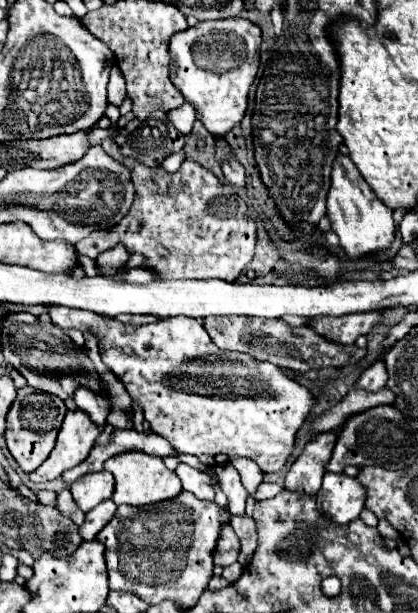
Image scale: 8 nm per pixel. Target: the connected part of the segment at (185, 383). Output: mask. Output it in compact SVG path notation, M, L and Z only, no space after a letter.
M51 306L49 316L51 322L61 330L93 330L99 340L101 360L105 362L109 372L113 372L123 382L129 396L139 402L145 420L151 424L151 430L167 438L177 452L193 454L205 466L227 464L233 458L245 456L253 460L263 472L279 472L293 452L297 430L305 422L311 406L315 404L315 398L305 386L293 382L275 366L273 380L229 380L225 376L213 380L211 376L207 376L207 362L225 360L225 352L213 344L201 322L187 316L175 316L145 326L121 324L113 318L63 306Z

